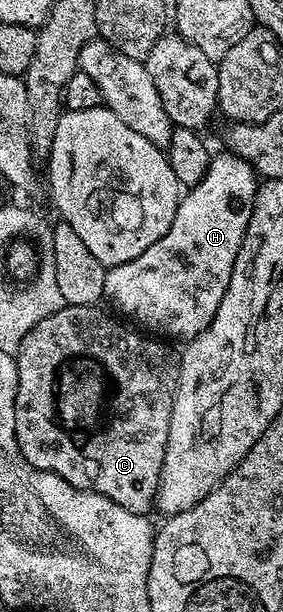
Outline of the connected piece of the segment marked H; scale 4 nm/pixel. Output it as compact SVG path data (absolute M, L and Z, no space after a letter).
M223 153L217 158L215 155L209 161L199 184L191 187L181 197L178 212L174 212L174 224L170 224L166 236L150 244L150 248L146 248L142 256L126 264L113 266L104 275L104 293L107 301L112 301L125 314L125 319L133 318L137 327L145 326L140 328L145 331L153 330L148 331L153 335L163 336L165 339L197 338L203 330L208 329L218 312L218 304L222 304L222 296L226 296L226 288L234 272L234 260L238 260L238 248L242 248L242 240L246 236L246 228L254 208L258 175L251 164L237 154Z

